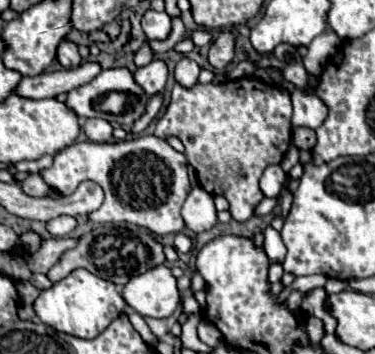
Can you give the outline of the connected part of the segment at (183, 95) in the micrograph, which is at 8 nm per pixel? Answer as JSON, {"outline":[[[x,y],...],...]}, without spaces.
{"outline":[[[243,77],[219,85],[193,85],[193,89],[175,85],[171,103],[157,123],[155,137],[181,139],[185,145],[185,155],[197,171],[199,185],[211,195],[223,195],[229,201],[231,217],[239,223],[255,217],[255,207],[265,199],[259,189],[259,177],[265,167],[281,163],[285,151],[291,147],[291,99],[279,87],[269,85],[257,77]]]}

